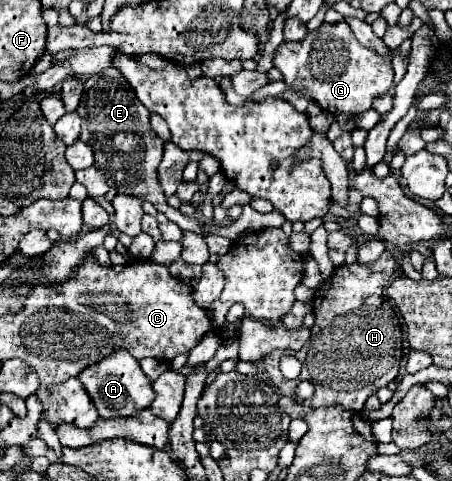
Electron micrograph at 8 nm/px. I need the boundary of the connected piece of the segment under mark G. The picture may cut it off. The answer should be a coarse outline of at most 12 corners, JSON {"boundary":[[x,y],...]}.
{"boundary":[[342,20],[282,42],[274,66],[330,114],[390,90],[392,56]]}

